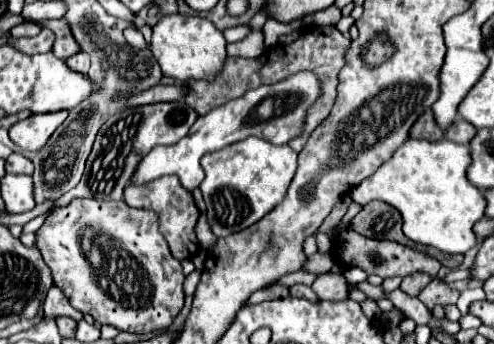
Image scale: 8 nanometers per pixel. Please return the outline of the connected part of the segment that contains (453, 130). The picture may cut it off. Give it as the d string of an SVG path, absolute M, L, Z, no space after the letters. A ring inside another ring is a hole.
M457 118L455 124L449 126L449 130L445 130L445 138L457 144L469 144L475 134L477 134L477 128L461 118Z

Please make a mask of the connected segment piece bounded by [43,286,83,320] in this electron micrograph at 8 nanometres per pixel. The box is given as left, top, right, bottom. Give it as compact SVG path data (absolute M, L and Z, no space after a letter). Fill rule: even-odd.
M59 286L49 288L43 310L45 310L45 318L57 318L57 316L71 316L75 320L83 318L83 314L71 306L69 298L63 294L63 290Z

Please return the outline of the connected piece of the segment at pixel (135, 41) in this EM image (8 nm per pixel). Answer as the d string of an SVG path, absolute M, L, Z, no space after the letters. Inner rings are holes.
M129 26L129 28L125 30L125 40L127 40L131 46L139 48L139 50L145 50L145 48L147 48L147 42L145 42L143 34L141 34L137 28L133 28L133 26Z

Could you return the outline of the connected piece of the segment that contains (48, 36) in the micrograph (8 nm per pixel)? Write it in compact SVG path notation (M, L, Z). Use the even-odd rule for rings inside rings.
M43 28L37 36L33 38L11 38L13 44L17 46L17 50L25 50L27 54L41 54L41 52L49 52L53 46L53 32L49 28Z

